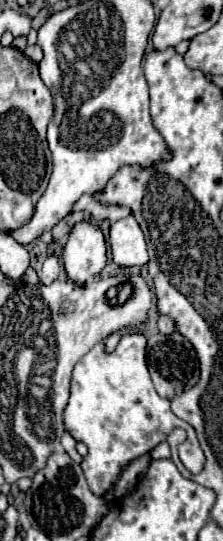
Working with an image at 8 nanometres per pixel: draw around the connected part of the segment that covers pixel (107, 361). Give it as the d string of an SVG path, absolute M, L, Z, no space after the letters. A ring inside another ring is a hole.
M128 332L122 336L120 344L116 346L114 352L106 352L104 344L96 344L86 356L82 356L72 372L72 384L70 384L70 400L68 406L64 410L64 426L66 430L76 438L82 440L88 446L88 454L82 462L82 470L84 476L88 480L90 490L96 496L102 496L110 484L118 478L118 474L138 456L150 452L154 446L158 446L162 440L166 440L166 436L174 430L174 428L184 428L188 438L180 444L180 460L182 464L192 472L198 474L204 468L204 452L200 450L198 438L194 428L180 420L172 410L170 410L170 402L166 398L160 398L158 392L154 390L148 366L146 366L146 334L142 332Z

